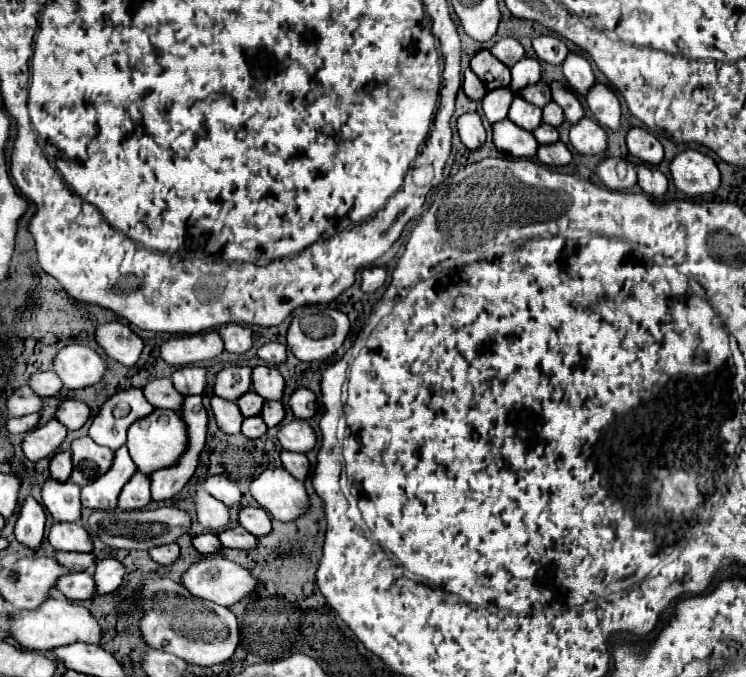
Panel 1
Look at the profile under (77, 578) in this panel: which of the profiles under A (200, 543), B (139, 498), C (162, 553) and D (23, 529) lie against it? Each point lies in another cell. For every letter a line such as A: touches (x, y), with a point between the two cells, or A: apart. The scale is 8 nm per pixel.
A: apart
B: apart
C: apart
D: apart

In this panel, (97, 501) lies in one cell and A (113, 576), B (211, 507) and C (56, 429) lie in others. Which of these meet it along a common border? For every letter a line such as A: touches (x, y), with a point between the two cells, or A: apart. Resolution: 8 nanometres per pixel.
A: apart
B: apart
C: apart

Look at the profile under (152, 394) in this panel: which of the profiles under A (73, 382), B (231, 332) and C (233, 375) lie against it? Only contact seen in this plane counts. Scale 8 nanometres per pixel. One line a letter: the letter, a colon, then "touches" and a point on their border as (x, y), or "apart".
A: apart
B: apart
C: apart

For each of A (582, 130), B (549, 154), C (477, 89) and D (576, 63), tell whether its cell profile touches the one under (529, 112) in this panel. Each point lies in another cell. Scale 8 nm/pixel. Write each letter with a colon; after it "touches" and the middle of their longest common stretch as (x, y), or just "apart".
A: apart
B: apart
C: apart
D: apart

